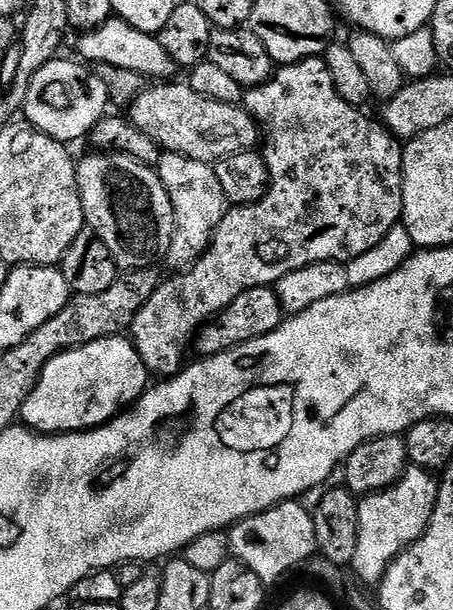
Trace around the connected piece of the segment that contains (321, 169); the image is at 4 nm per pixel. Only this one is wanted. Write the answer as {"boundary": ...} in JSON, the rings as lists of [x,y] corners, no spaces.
{"boundary":[[[323,57],[307,58],[289,66],[281,65],[268,82],[245,89],[242,105],[245,112],[251,114],[262,127],[262,134],[266,139],[262,146],[262,153],[268,165],[268,193],[264,195],[262,202],[250,206],[232,206],[225,213],[222,224],[218,224],[207,252],[188,269],[168,276],[172,278],[165,277],[154,292],[154,296],[150,296],[150,300],[146,300],[146,304],[142,304],[138,316],[134,316],[130,327],[130,341],[135,346],[142,364],[146,364],[149,375],[159,376],[161,379],[171,378],[180,373],[186,362],[184,353],[190,350],[200,327],[213,321],[231,302],[238,300],[238,296],[242,292],[259,286],[275,287],[276,282],[282,280],[282,276],[286,276],[290,272],[305,270],[307,266],[313,266],[319,262],[343,262],[346,264],[350,259],[362,256],[362,252],[370,252],[370,248],[374,248],[374,244],[378,244],[378,240],[382,240],[382,236],[386,236],[386,232],[390,232],[390,228],[401,225],[404,216],[404,205],[402,204],[404,146],[401,139],[394,137],[377,119],[375,122],[374,119],[367,118],[363,109],[346,104],[346,100],[342,100],[342,96],[338,96],[338,88],[334,88],[334,80],[330,80],[328,65],[324,63]]]}

